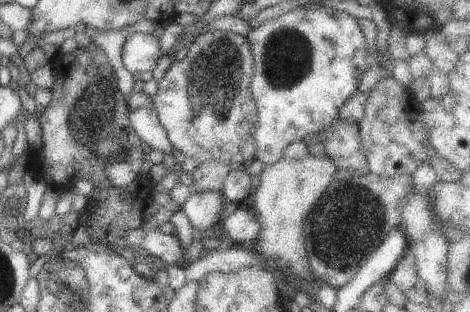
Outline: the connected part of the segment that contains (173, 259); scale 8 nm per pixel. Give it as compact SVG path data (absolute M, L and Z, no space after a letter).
M158 228L146 230L141 248L153 257L158 257L169 266L182 266L185 263L183 255L185 249L181 249L180 241L175 233L165 235Z

